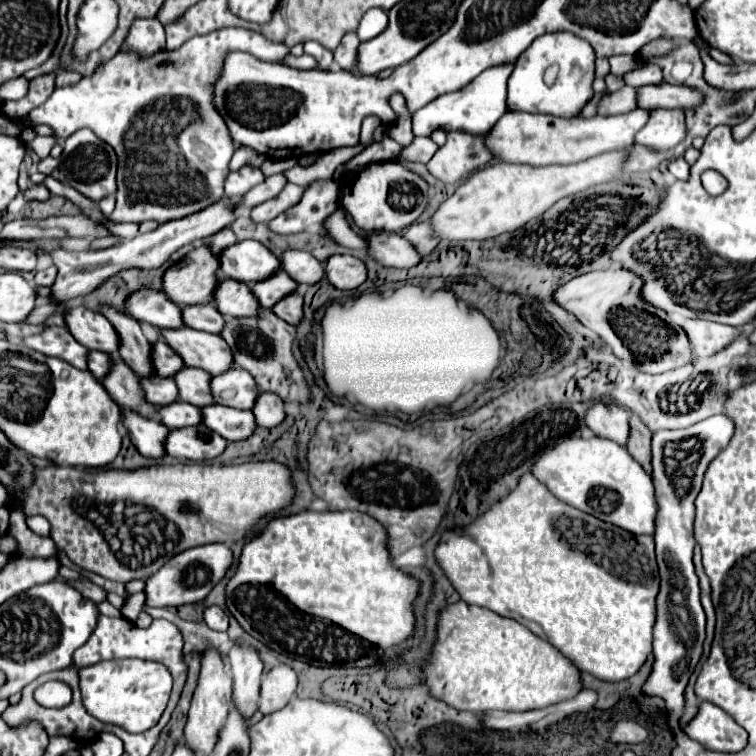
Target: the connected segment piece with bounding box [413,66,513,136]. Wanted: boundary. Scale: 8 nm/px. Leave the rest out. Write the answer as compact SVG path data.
M499 66L499 68L489 68L481 72L473 82L463 86L461 90L443 94L435 100L431 100L427 106L423 106L419 112L413 116L413 134L415 136L429 136L433 130L441 128L445 132L451 130L461 130L473 136L485 134L491 130L491 124L507 112L507 78L511 76L513 66Z

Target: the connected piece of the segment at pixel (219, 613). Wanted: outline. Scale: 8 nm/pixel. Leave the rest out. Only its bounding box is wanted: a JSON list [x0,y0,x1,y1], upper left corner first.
[203,606,229,632]

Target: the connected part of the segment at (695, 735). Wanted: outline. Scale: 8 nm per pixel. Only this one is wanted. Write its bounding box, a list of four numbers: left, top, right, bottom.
[685,702,747,752]

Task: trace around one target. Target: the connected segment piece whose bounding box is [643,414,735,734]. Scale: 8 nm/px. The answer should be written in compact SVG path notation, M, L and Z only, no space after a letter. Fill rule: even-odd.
M717 414L687 430L659 430L653 434L653 484L659 504L659 520L655 524L657 564L661 574L661 590L657 596L657 622L653 630L653 672L643 686L643 694L659 696L667 704L668 726L673 734L678 733L680 718L685 710L685 688L693 674L705 640L705 612L699 602L699 578L693 566L693 520L695 498L701 490L703 476L711 460L729 446L735 436L735 422ZM699 436L699 448L697 448Z

